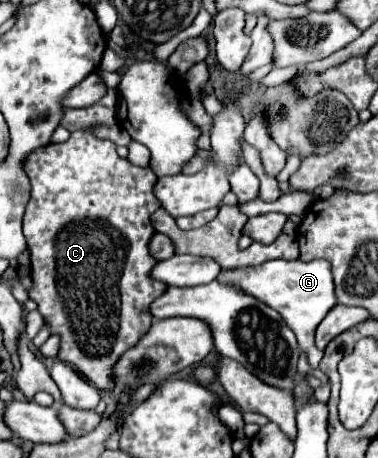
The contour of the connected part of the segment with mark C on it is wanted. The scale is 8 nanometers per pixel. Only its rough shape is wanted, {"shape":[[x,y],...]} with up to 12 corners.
{"shape":[[71,132],[25,162],[27,294],[111,390],[145,334],[157,176]]}

